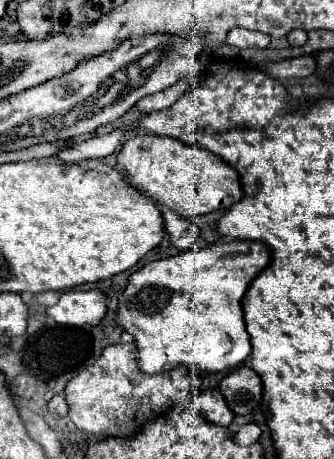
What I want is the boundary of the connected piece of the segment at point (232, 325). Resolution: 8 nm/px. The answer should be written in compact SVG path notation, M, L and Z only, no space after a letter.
M230 241L227 243L218 243L218 245L205 246L204 249L193 248L186 251L186 253L168 257L168 259L152 261L152 263L144 265L142 269L134 271L128 277L128 285L126 285L126 289L124 289L124 293L122 293L120 301L118 301L118 311L116 311L116 323L118 323L118 327L124 329L126 333L130 333L134 337L138 359L132 363L132 367L138 369L138 371L142 371L142 373L148 373L148 375L158 375L158 373L164 373L164 371L176 369L176 367L184 367L184 369L198 371L198 373L218 373L218 371L228 371L228 369L234 369L234 367L242 365L246 361L246 357L250 355L252 347L250 347L250 335L246 333L246 327L244 327L244 313L242 313L242 307L240 307L240 299L246 293L246 289L252 283L252 279L268 265L268 261L270 261L270 253L268 253L266 245L254 243L254 241Z

